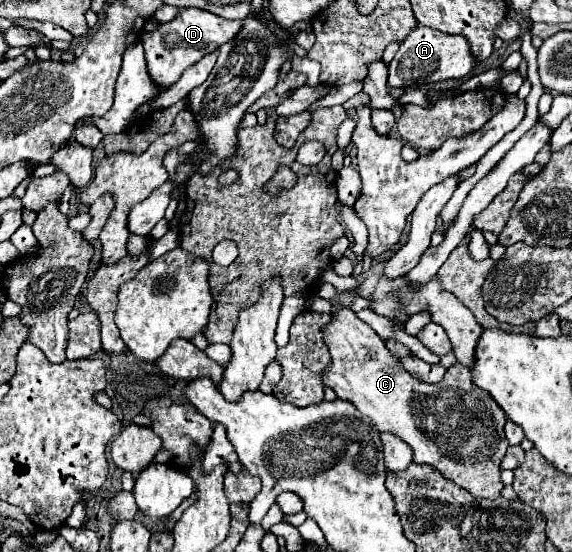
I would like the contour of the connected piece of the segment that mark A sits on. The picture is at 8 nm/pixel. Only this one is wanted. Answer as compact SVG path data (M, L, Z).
M416 25L410 35L400 43L398 53L390 61L388 85L390 87L408 87L408 85L424 85L438 83L446 79L464 79L472 67L476 65L474 57L470 55L470 45L462 35L446 35L430 27Z

